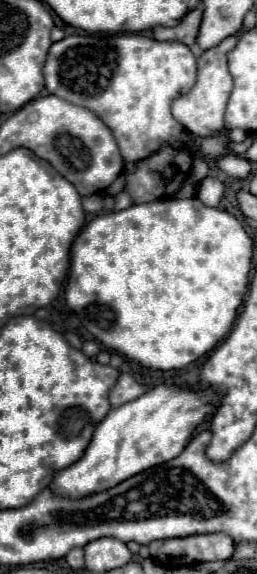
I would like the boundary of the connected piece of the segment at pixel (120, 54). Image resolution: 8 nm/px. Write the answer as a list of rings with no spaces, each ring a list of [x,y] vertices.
[[[141,33],[69,35],[51,45],[43,67],[45,89],[95,111],[113,131],[125,161],[139,161],[163,145],[185,149],[187,129],[171,115],[171,103],[195,85],[197,61],[179,41],[155,41]]]

